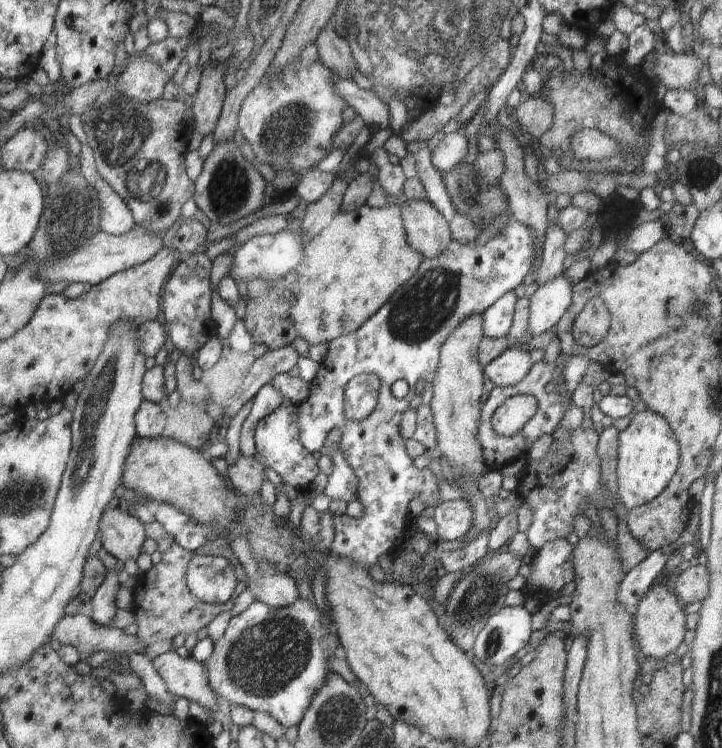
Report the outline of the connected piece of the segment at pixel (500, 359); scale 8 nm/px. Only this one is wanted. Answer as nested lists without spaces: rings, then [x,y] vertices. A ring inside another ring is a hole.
[[[509,348],[483,368],[483,375],[496,387],[516,387],[530,373],[532,366],[530,352]]]

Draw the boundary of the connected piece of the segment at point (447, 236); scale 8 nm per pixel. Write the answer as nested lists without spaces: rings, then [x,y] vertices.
[[[403,198],[402,204],[399,206],[401,211],[402,225],[405,231],[407,244],[409,248],[416,250],[422,257],[434,259],[438,257],[447,245],[451,242],[451,231],[446,220],[436,211],[436,208],[425,199],[422,200],[408,200]]]

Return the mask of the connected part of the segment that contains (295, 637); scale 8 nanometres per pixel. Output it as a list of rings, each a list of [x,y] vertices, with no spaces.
[[[299,596],[290,605],[278,609],[254,601],[242,614],[231,618],[224,636],[216,642],[212,656],[206,661],[211,690],[222,696],[230,707],[244,706],[252,711],[267,713],[286,730],[292,726],[298,727],[313,697],[326,685],[331,673],[334,674],[328,662],[335,659],[342,648],[334,624],[322,624],[322,616],[324,614],[312,600],[306,601]]]

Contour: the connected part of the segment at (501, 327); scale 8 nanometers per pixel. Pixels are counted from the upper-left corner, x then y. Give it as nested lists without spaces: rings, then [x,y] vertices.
[[[509,291],[481,315],[485,337],[507,339],[513,324],[516,304],[517,298],[514,291]]]

